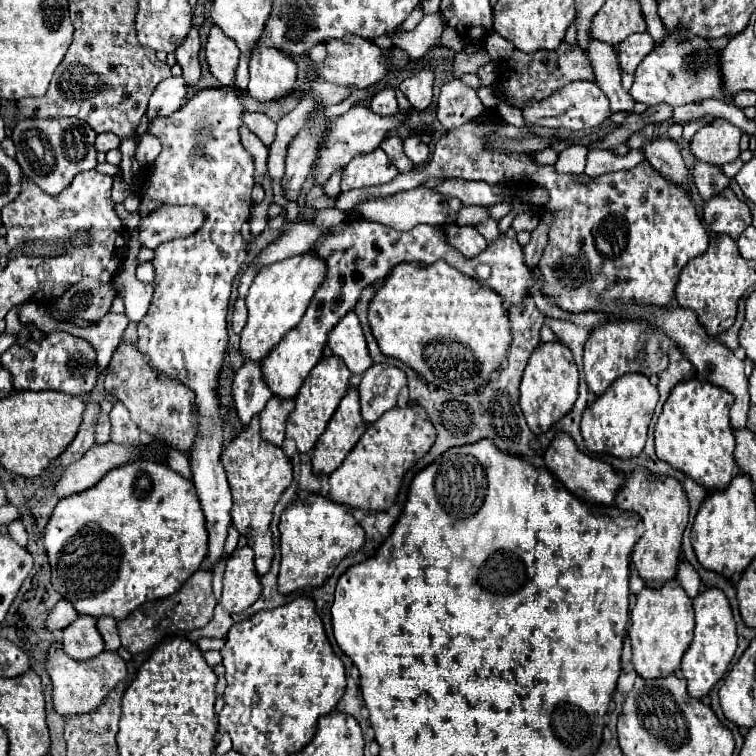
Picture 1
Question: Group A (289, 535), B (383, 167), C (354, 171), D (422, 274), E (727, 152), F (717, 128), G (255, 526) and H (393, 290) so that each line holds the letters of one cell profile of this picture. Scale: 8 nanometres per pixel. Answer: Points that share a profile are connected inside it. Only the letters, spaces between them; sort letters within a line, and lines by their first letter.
A
B C
D H
E F
G

